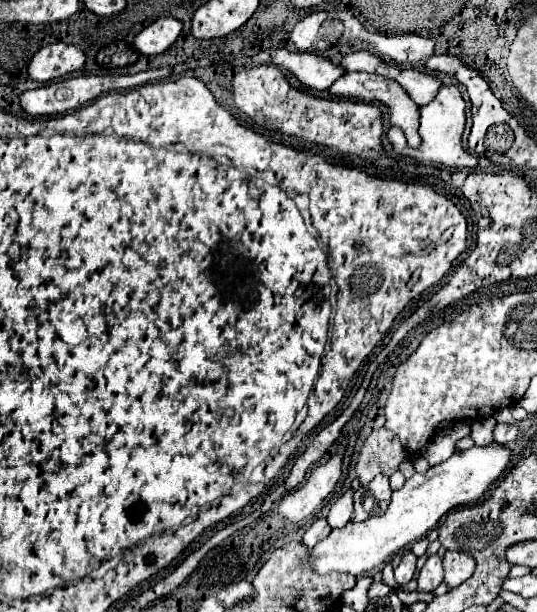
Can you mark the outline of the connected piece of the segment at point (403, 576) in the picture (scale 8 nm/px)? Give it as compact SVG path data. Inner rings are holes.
M408 551L408 553L404 553L400 565L394 569L396 583L406 585L414 577L414 569L416 569L416 555L412 551Z

